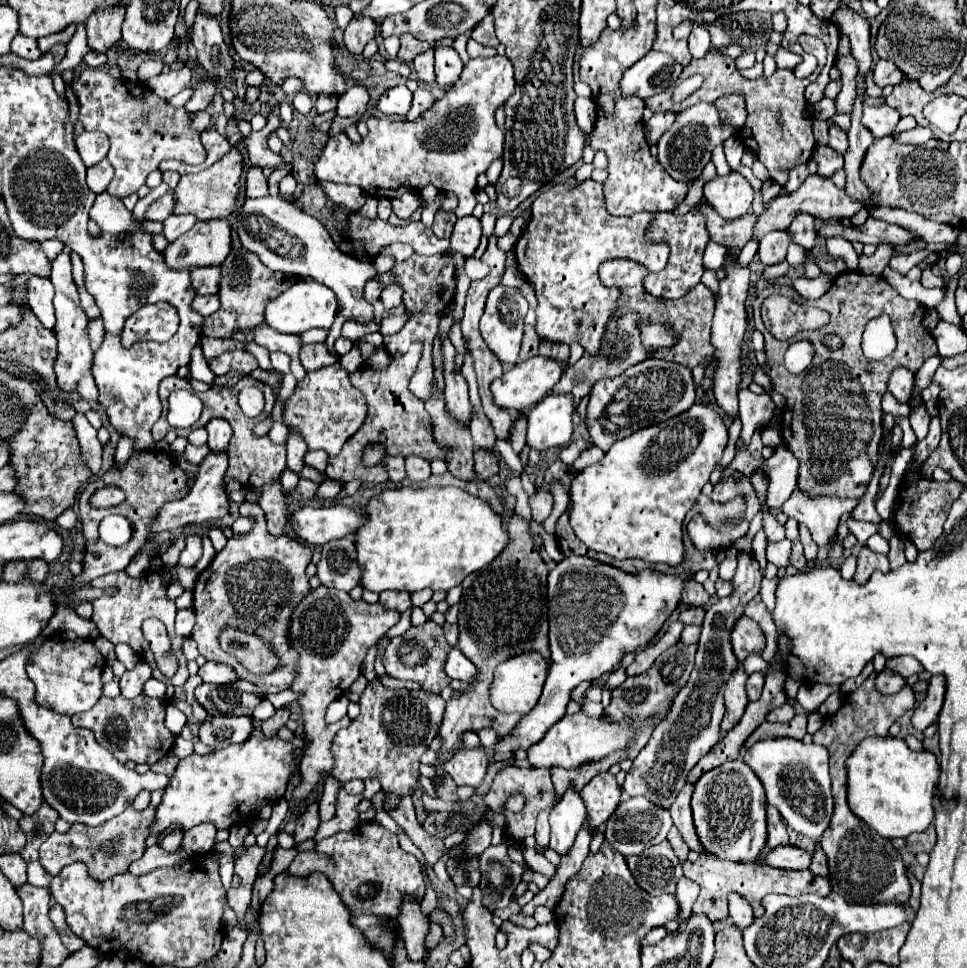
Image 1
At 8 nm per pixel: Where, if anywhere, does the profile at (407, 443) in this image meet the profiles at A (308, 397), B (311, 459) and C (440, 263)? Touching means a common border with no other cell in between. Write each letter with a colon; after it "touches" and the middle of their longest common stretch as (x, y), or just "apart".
A: touches (364, 418)
B: touches (326, 464)
C: touches (412, 392)

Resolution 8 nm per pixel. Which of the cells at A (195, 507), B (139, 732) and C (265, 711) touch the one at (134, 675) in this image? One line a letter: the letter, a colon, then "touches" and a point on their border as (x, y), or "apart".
A: apart
B: touches (130, 698)
C: apart

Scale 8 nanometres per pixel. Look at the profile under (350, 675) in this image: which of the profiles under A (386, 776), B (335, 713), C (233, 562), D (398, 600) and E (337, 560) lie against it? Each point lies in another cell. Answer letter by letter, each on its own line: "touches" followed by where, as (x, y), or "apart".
A: touches (332, 754)
B: touches (327, 708)
C: touches (289, 639)
D: touches (389, 608)
E: touches (334, 589)

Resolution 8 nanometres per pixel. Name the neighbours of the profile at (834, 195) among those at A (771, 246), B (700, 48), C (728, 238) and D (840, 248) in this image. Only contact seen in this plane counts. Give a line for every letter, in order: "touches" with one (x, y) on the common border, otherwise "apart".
A: touches (771, 231)
B: apart
C: touches (753, 227)
D: apart

